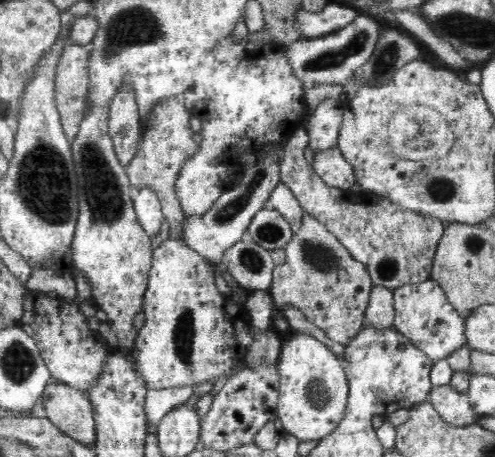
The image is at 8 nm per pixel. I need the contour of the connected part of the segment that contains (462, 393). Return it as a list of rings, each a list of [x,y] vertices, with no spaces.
[[[454,371],[450,385],[435,386],[427,401],[440,413],[440,416],[451,426],[465,426],[477,423],[479,414],[474,412],[470,399],[466,395],[469,371]]]

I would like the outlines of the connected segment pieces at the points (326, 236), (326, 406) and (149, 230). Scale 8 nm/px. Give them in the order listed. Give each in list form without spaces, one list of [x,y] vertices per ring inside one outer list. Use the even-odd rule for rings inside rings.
[[[303,211],[301,225],[294,231],[290,243],[285,246],[286,262],[275,266],[273,281],[269,288],[274,307],[281,310],[286,305],[292,305],[306,315],[330,340],[347,346],[364,325],[365,309],[369,303],[369,296],[375,284],[367,268],[359,260],[354,260],[351,252],[326,229],[311,213]]]
[[[293,331],[288,340],[281,340],[277,359],[280,371],[280,398],[274,412],[284,430],[298,441],[313,441],[327,438],[343,423],[347,416],[348,379],[344,361],[323,342],[309,334]]]
[[[151,188],[134,192],[134,208],[139,224],[148,236],[153,239],[160,234],[165,216],[161,212],[161,202]]]

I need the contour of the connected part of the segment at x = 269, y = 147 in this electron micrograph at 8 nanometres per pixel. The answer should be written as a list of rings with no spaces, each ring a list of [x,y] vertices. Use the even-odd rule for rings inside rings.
[[[268,143],[258,153],[258,160],[254,168],[246,169],[242,174],[240,186],[232,187],[228,192],[224,192],[220,199],[216,200],[215,206],[203,215],[202,218],[188,218],[184,216],[182,239],[188,247],[196,249],[200,255],[206,259],[206,262],[214,263],[218,272],[222,270],[223,254],[227,248],[236,244],[244,238],[242,234],[251,227],[252,220],[255,218],[268,196],[281,183],[281,174],[279,169],[279,158],[283,153],[284,143]]]

